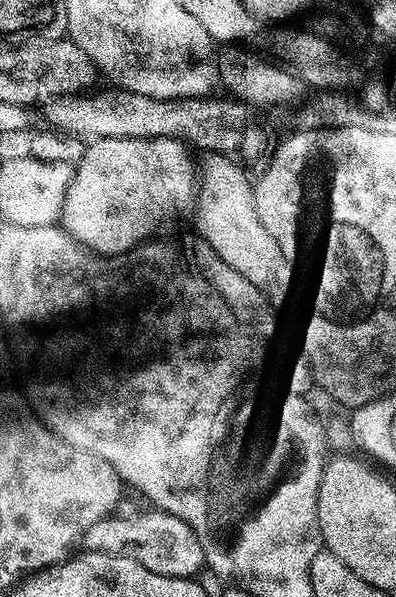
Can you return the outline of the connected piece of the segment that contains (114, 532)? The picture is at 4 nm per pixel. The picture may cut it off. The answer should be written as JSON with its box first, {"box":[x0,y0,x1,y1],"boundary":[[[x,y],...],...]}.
{"box":[85,508,206,578],"boundary":[[[157,508],[146,509],[143,509],[136,516],[124,516],[123,518],[107,516],[96,520],[96,524],[92,524],[92,528],[86,530],[85,549],[105,554],[119,554],[128,560],[136,560],[136,564],[144,564],[144,568],[148,568],[148,572],[156,572],[160,576],[172,576],[173,578],[198,576],[198,573],[206,566],[206,556],[196,532],[192,532],[192,528],[188,528],[188,524],[184,524],[184,520],[180,520],[168,512]]]}

